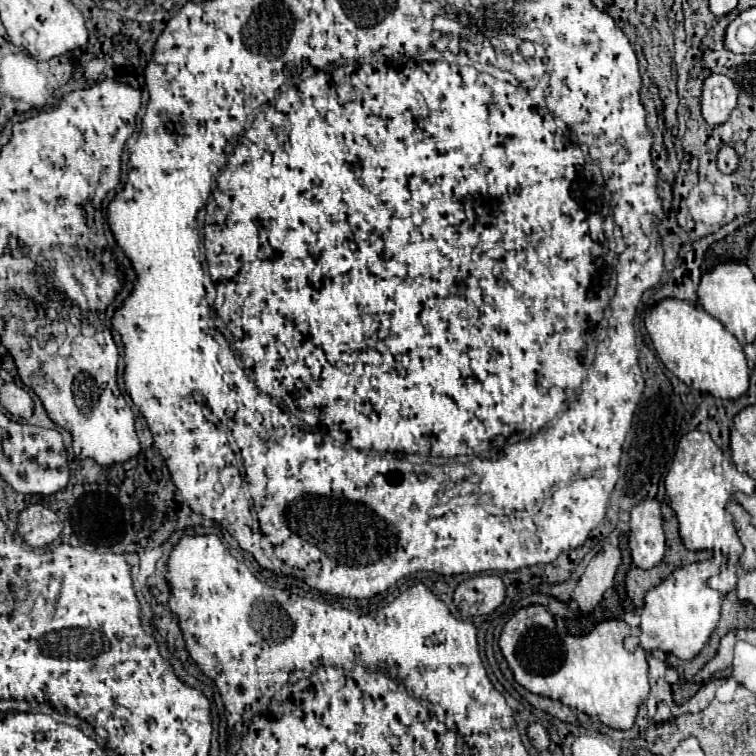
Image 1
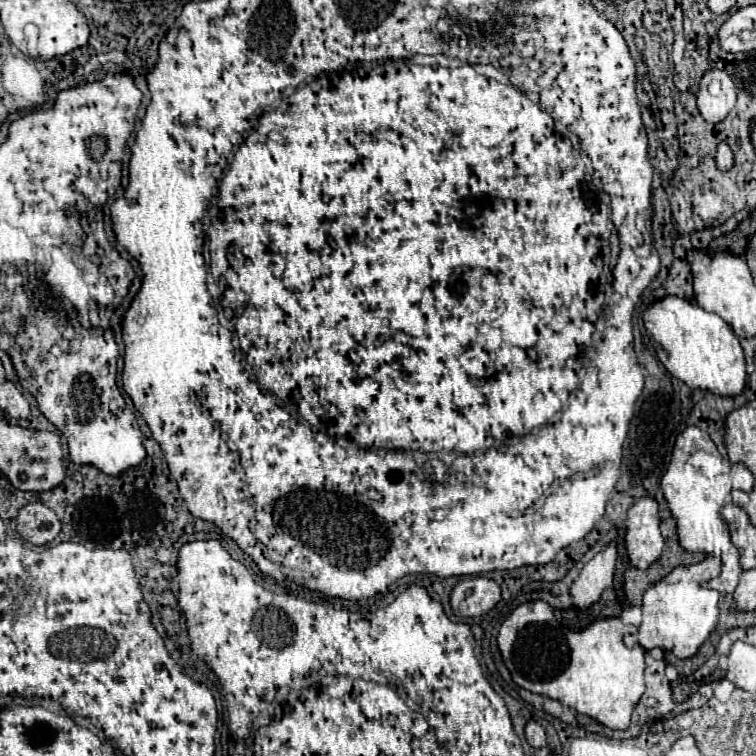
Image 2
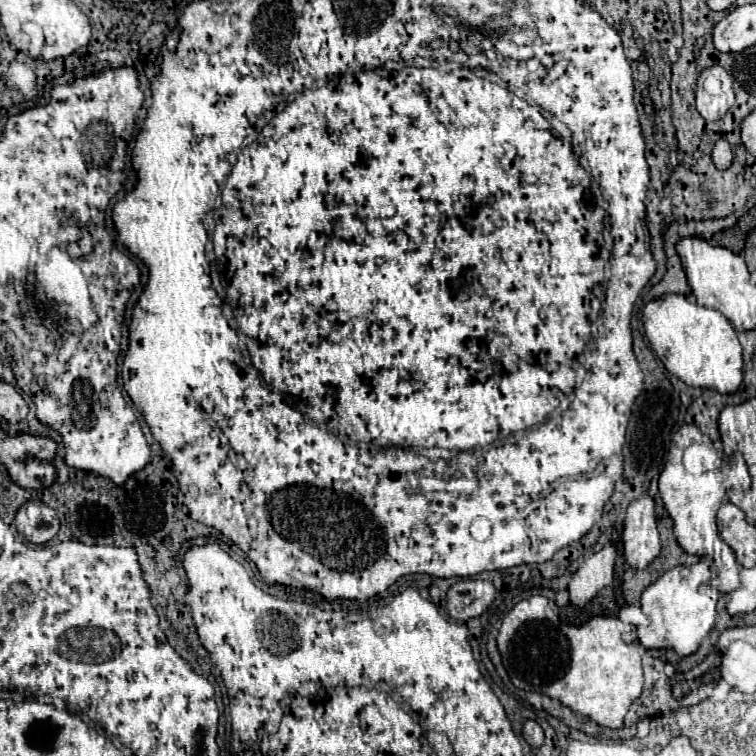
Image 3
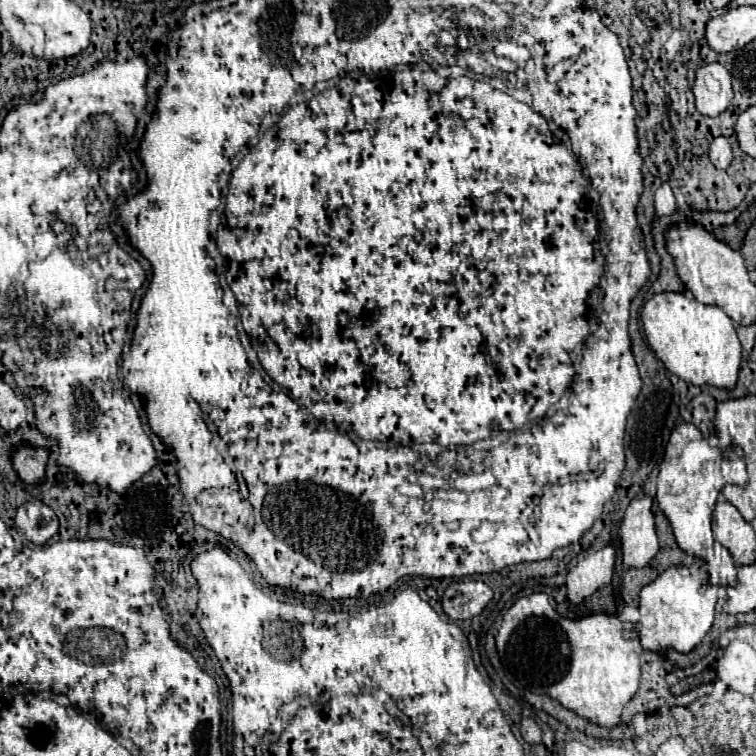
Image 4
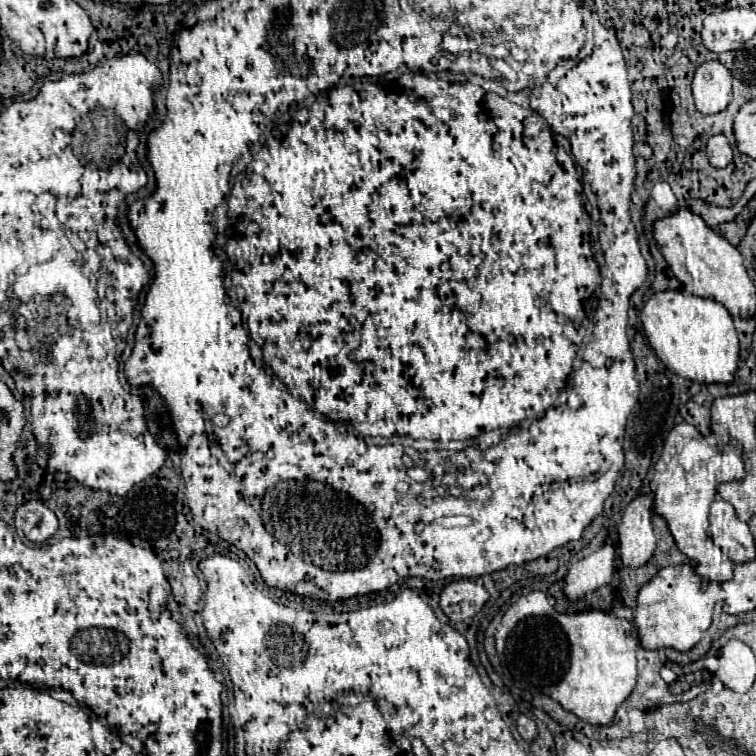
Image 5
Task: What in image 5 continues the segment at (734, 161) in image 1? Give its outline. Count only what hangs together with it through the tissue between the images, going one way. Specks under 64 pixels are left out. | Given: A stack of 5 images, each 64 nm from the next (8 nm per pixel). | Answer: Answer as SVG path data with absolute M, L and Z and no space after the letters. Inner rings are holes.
M722 134L712 136L708 140L708 150L706 152L708 152L710 164L716 166L716 168L726 168L732 160L732 148L730 148L726 136L722 136Z

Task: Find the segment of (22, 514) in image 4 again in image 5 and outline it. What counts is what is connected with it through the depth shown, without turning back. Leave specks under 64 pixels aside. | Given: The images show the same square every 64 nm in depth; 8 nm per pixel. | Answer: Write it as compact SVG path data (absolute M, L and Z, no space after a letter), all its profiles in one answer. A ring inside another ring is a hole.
M30 500L16 510L16 526L30 542L42 544L58 530L58 518L40 500Z

